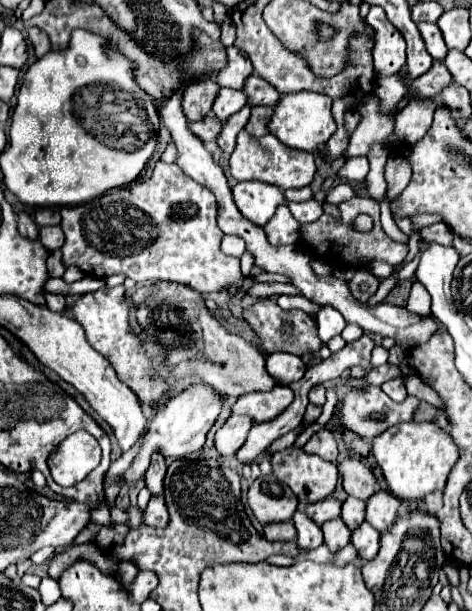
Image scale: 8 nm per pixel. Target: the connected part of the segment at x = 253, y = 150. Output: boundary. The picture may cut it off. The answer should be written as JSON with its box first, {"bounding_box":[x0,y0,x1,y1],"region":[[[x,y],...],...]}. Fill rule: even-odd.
{"bounding_box":[229,131,315,189],"region":[[[241,131],[237,137],[237,147],[231,153],[229,159],[229,167],[231,167],[231,175],[237,181],[263,181],[263,183],[271,183],[285,189],[301,189],[311,185],[313,177],[315,177],[315,155],[309,151],[297,151],[291,149],[287,145],[283,145],[275,135],[263,135],[263,137],[253,137],[247,131]]]}

